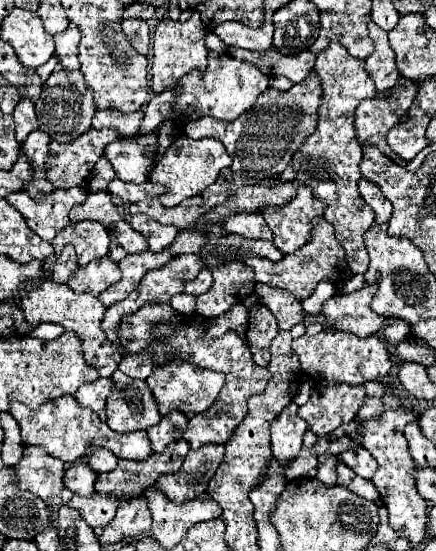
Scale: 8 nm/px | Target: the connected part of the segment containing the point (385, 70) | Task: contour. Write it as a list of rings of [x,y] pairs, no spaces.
[[[376,23],[368,25],[370,37],[374,39],[374,53],[366,59],[366,69],[372,75],[378,91],[388,91],[396,85],[398,79],[398,67],[394,61],[394,53],[388,45],[388,35],[384,29],[380,29]]]

